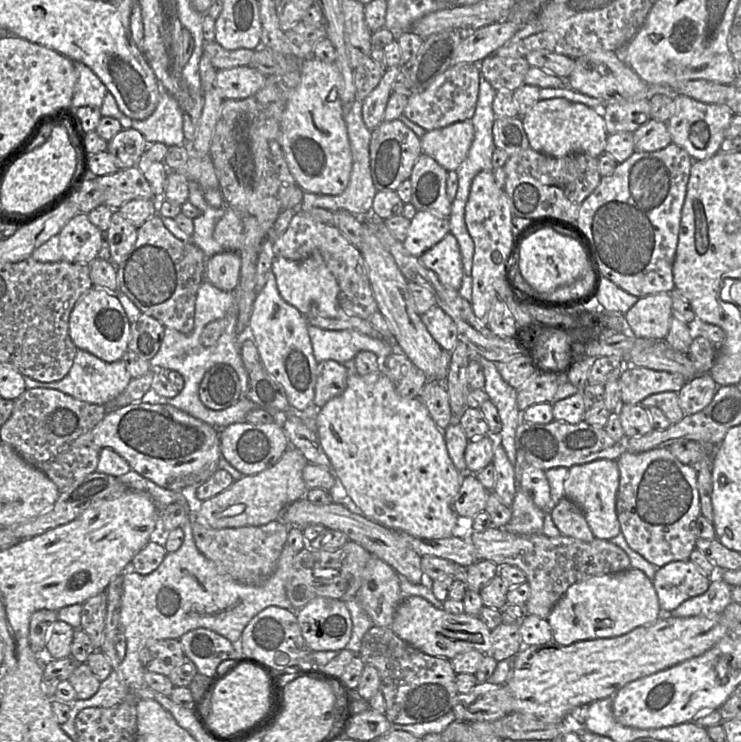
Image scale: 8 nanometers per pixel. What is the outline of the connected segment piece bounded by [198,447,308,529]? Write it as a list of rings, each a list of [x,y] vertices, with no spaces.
[[[288,447],[280,459],[270,468],[255,475],[246,475],[234,481],[230,487],[216,496],[201,502],[198,520],[212,529],[262,526],[279,519],[283,509],[302,499],[307,491],[302,473],[307,464],[302,453]]]

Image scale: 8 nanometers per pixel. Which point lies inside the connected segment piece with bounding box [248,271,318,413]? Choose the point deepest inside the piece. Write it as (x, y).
(279, 331)

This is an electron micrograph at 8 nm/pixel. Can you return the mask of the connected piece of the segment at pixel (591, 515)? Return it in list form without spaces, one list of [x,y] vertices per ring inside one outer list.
[[[598,459],[589,463],[574,465],[564,481],[565,497],[577,504],[597,539],[609,540],[621,534],[616,513],[616,499],[619,487],[619,469],[615,460]]]

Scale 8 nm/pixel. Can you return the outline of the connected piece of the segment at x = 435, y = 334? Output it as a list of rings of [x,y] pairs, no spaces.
[[[434,306],[420,317],[428,332],[443,350],[451,352],[455,349],[459,335],[454,321],[446,312]]]

